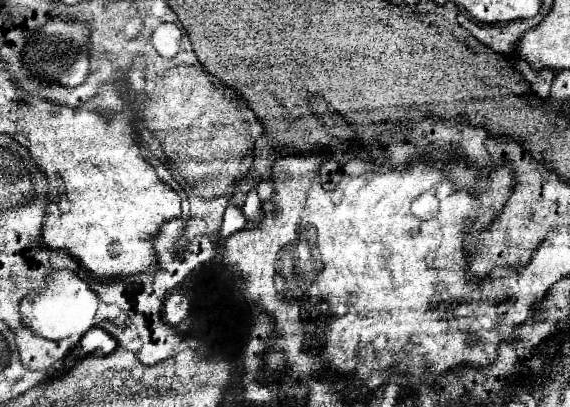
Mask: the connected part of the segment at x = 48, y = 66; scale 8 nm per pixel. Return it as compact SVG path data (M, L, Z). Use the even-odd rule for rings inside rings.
M51 18L29 42L25 52L25 64L33 74L49 76L65 86L79 86L89 74L89 54L87 54L89 28L79 22L67 22L61 18Z

